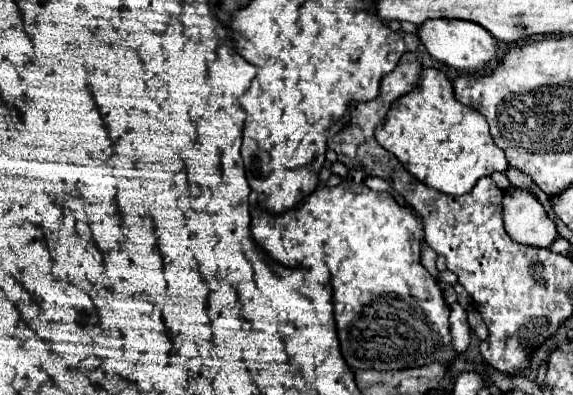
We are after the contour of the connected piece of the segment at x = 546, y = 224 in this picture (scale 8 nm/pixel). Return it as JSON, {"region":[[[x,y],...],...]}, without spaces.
{"region":[[[510,188],[504,196],[504,228],[520,244],[548,248],[556,238],[556,224],[544,214],[536,196],[522,188]]]}

